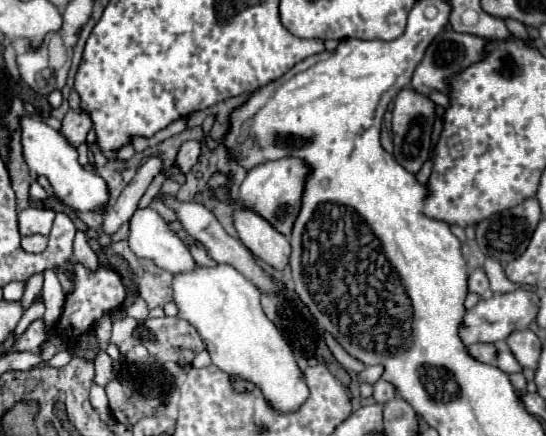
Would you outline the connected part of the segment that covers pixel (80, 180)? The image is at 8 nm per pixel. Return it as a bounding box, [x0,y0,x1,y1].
[21,117,109,213]

